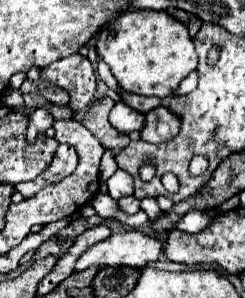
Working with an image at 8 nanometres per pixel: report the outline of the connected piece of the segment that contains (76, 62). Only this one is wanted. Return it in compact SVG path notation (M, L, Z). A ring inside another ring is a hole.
M74 54L62 60L52 62L40 74L42 80L48 80L68 92L72 110L86 110L96 92L96 74L88 58Z

